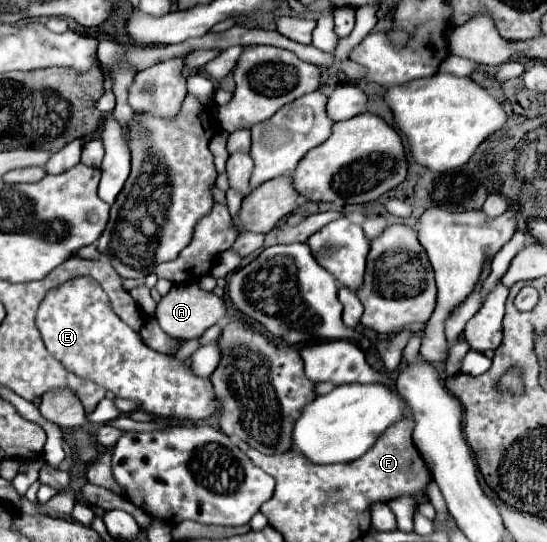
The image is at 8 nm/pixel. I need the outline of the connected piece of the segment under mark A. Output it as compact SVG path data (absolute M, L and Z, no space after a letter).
M197 282L191 284L175 284L165 296L161 296L157 308L155 308L155 320L161 326L165 334L171 338L181 338L181 340L191 340L199 338L209 326L217 324L219 320L225 318L225 304L219 296L213 292L205 292L197 286Z

